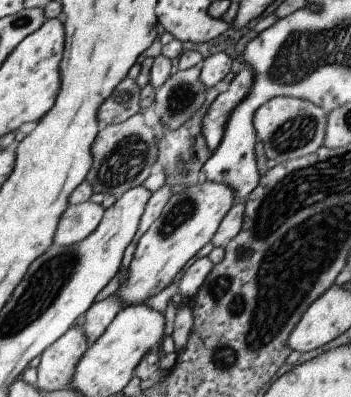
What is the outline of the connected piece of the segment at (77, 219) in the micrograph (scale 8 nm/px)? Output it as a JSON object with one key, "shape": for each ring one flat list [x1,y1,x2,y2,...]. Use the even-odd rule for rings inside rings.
{"shape":[[90,201,68,206,58,220,52,243,56,246,70,246,84,240,98,226,103,210,101,204]]}

